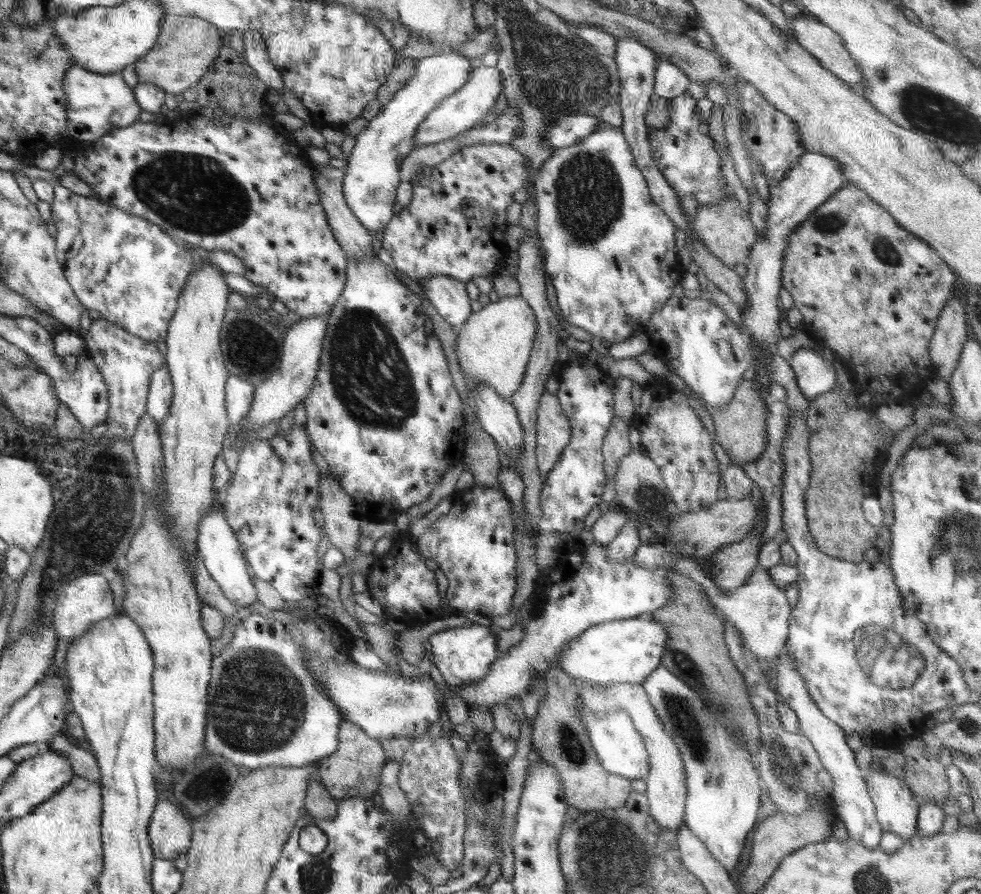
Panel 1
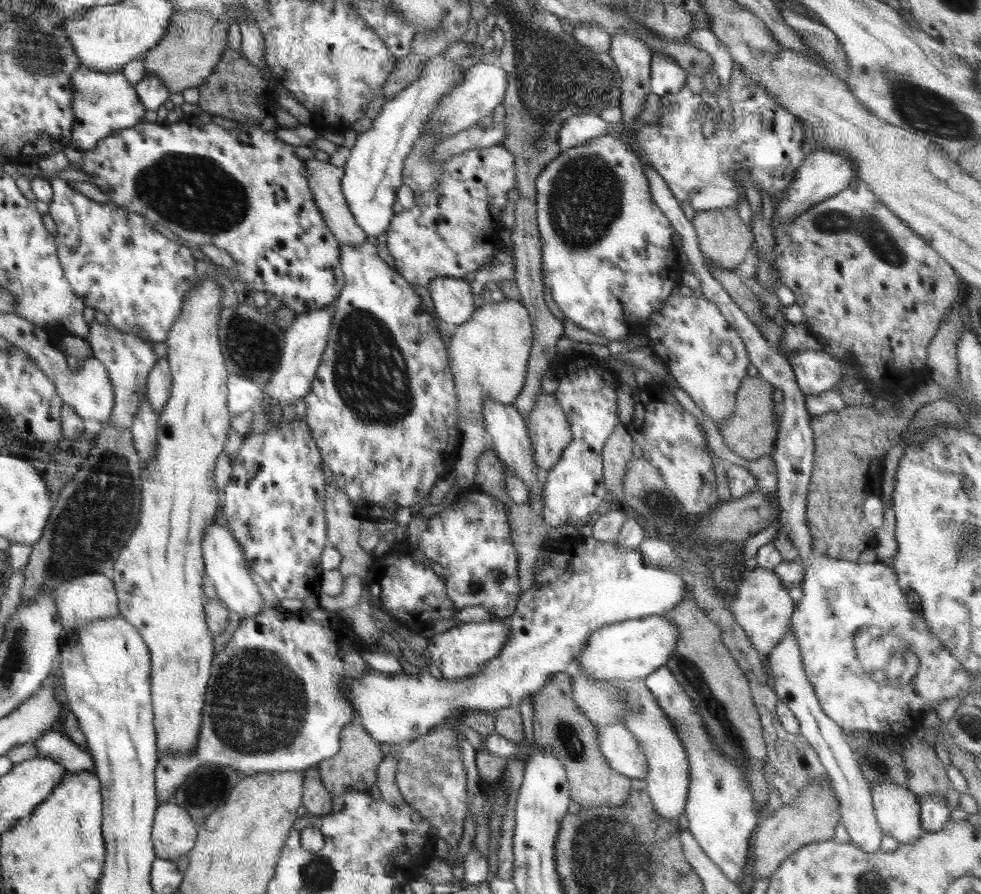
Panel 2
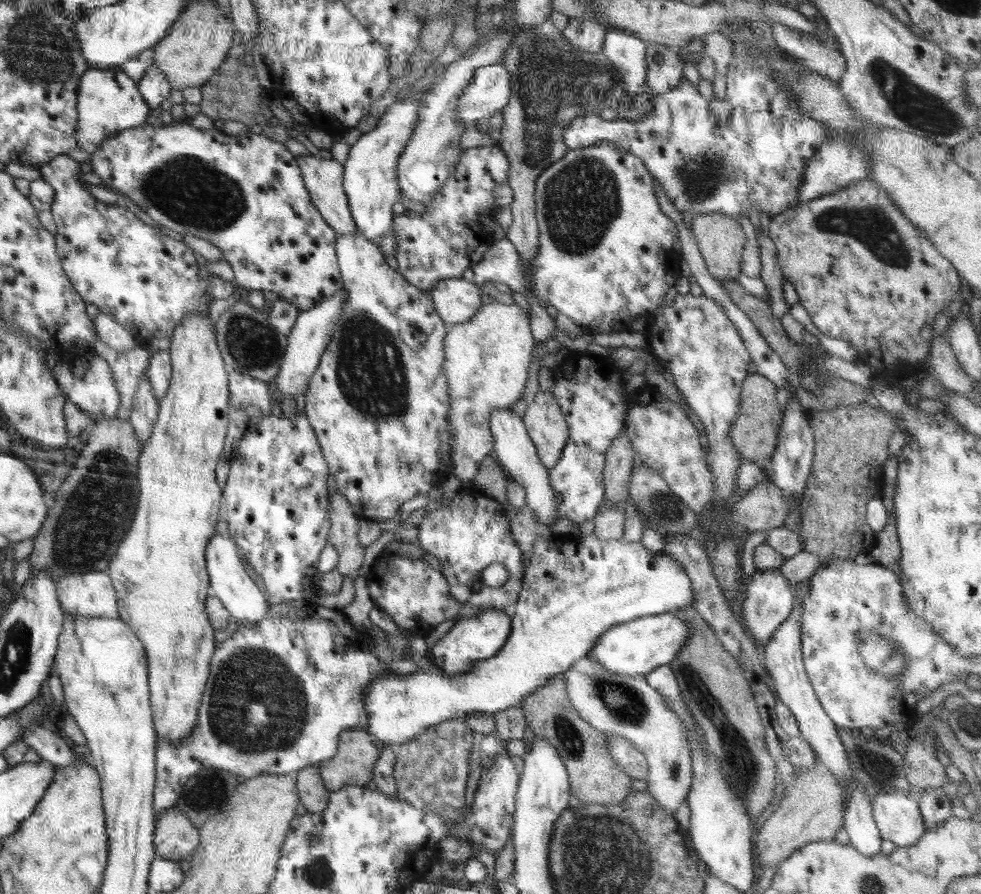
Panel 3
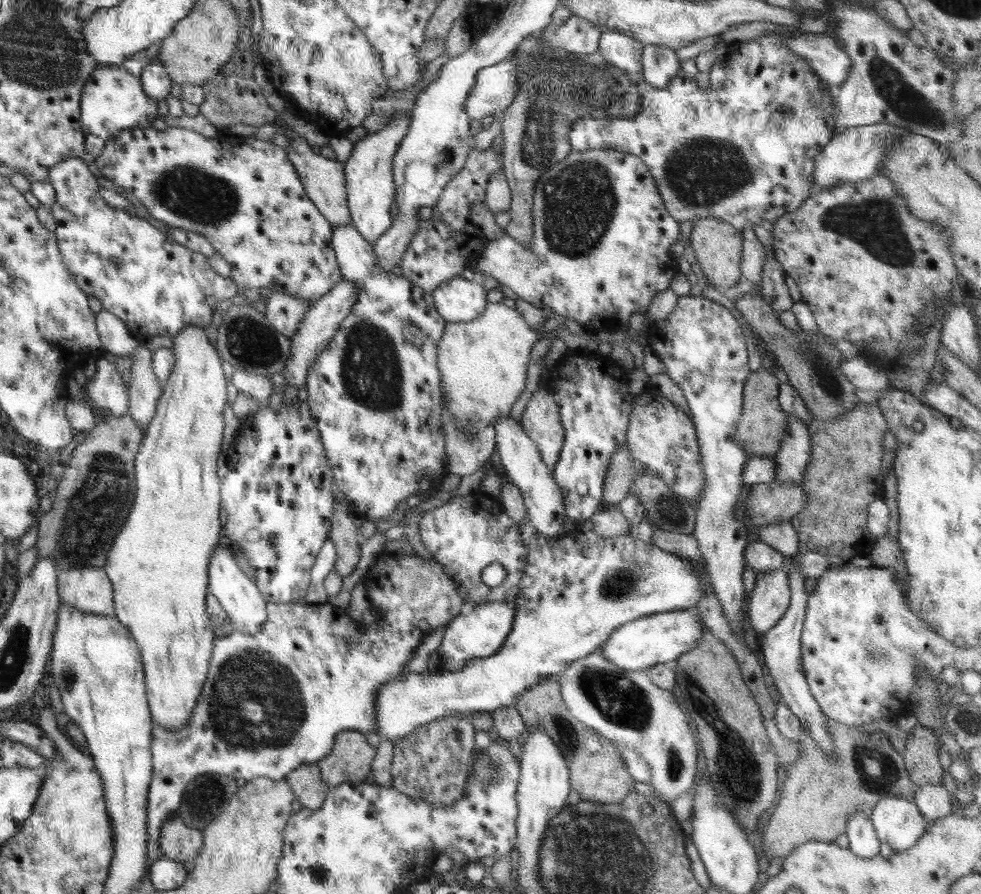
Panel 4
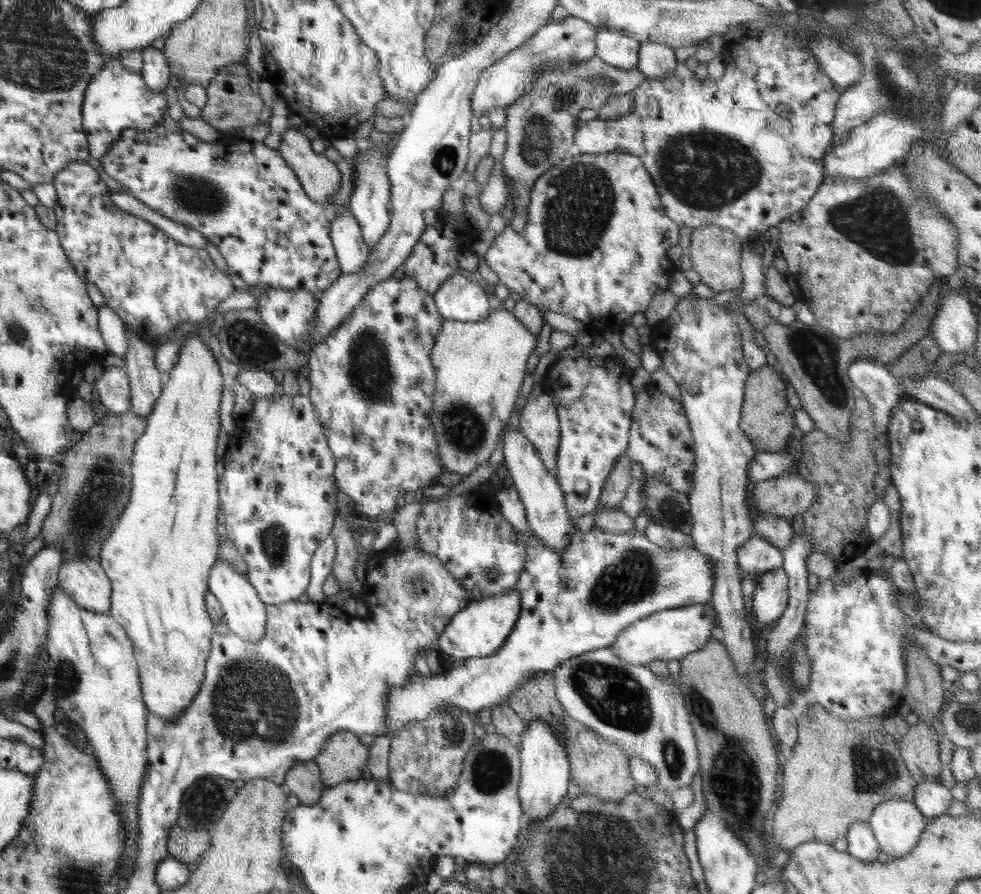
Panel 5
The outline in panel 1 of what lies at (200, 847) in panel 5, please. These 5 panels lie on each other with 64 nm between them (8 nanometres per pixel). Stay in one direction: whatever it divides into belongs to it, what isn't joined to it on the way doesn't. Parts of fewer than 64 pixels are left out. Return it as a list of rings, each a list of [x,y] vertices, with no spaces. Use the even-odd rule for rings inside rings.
[[[172,801],[157,802],[147,832],[154,859],[175,861],[181,853],[186,853],[192,844],[193,821],[190,814],[184,816]]]

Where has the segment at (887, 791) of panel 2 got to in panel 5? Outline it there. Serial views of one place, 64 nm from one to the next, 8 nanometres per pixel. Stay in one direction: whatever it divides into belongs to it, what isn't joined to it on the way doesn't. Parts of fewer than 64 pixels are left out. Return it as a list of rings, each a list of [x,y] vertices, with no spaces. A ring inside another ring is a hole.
[[[902,799],[881,802],[867,820],[880,850],[894,860],[914,850],[927,821],[913,802]]]

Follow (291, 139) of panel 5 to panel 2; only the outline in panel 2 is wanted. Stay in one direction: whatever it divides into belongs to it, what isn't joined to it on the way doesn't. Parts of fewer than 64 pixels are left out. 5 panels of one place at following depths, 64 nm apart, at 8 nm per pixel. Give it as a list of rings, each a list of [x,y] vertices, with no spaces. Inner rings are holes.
[[[313,158],[304,160],[304,166],[316,206],[320,209],[324,222],[332,232],[332,235],[335,236],[338,245],[360,247],[362,243],[366,243],[368,236],[364,234],[362,228],[360,228],[360,225],[356,222],[342,192],[341,180],[345,173],[344,167],[336,166],[329,160],[320,161]]]

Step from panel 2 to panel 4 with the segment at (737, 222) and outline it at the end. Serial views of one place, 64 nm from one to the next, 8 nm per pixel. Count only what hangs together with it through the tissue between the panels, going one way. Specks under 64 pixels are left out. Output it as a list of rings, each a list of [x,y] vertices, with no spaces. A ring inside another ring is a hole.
[[[716,217],[699,218],[693,224],[691,246],[694,256],[698,260],[698,266],[702,268],[702,274],[706,282],[714,288],[725,291],[735,286],[742,276],[740,262],[743,250],[743,235],[734,230],[726,221],[720,221]]]

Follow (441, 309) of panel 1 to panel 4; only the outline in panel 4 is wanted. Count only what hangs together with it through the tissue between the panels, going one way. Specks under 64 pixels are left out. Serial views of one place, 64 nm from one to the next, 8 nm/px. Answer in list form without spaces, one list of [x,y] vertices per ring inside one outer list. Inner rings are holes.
[[[452,278],[432,291],[438,315],[448,322],[468,322],[486,309],[487,294],[481,284],[466,278]]]

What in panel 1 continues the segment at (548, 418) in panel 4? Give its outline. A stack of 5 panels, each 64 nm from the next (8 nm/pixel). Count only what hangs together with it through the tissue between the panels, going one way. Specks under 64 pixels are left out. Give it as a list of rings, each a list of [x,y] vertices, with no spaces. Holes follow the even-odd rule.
[[[544,391],[539,400],[535,419],[536,456],[542,482],[558,462],[571,439],[571,424],[561,409],[558,397]]]

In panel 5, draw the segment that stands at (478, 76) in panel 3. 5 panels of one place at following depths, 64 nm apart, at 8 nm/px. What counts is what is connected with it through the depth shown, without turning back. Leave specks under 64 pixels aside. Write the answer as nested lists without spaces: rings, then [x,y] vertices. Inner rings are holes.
[[[570,15],[561,21],[551,20],[538,30],[523,46],[515,48],[504,58],[485,68],[474,89],[470,108],[474,116],[488,115],[495,106],[505,108],[533,87],[535,80],[544,72],[569,69],[578,61],[585,61],[596,54],[598,28],[583,18]]]

